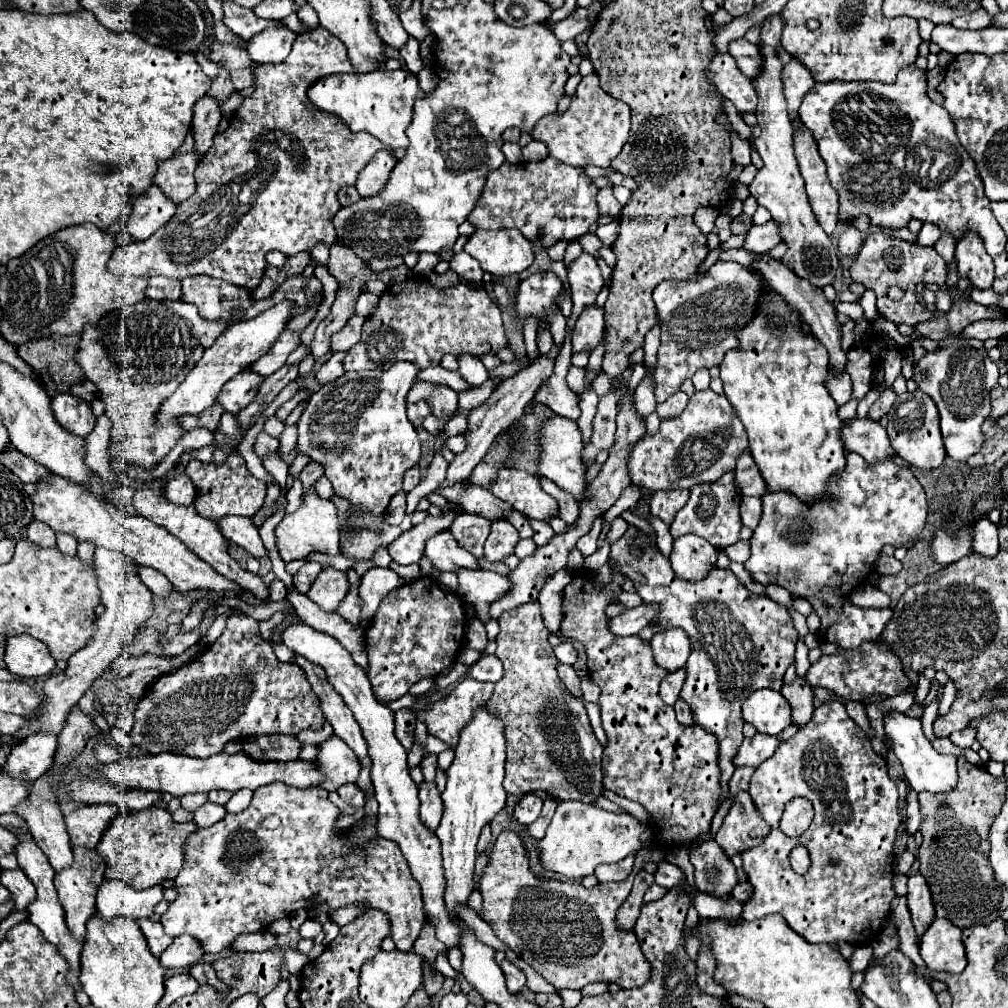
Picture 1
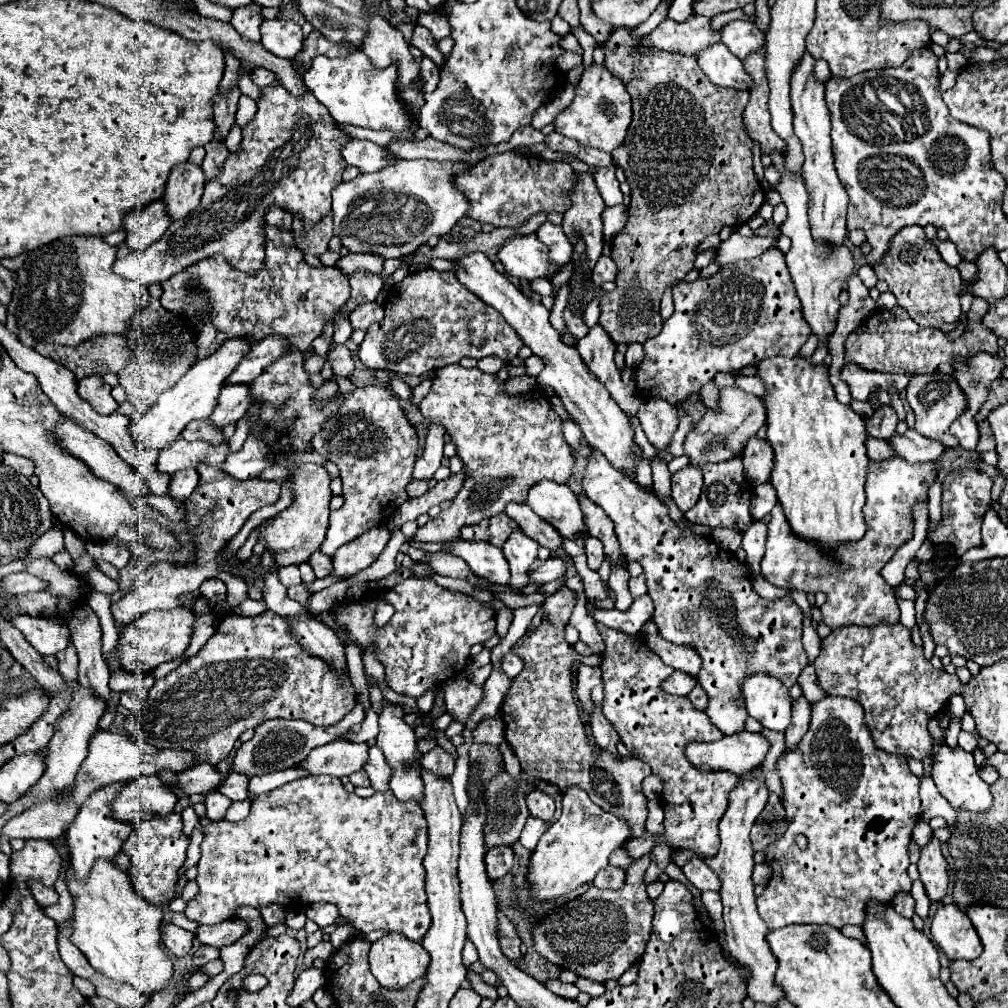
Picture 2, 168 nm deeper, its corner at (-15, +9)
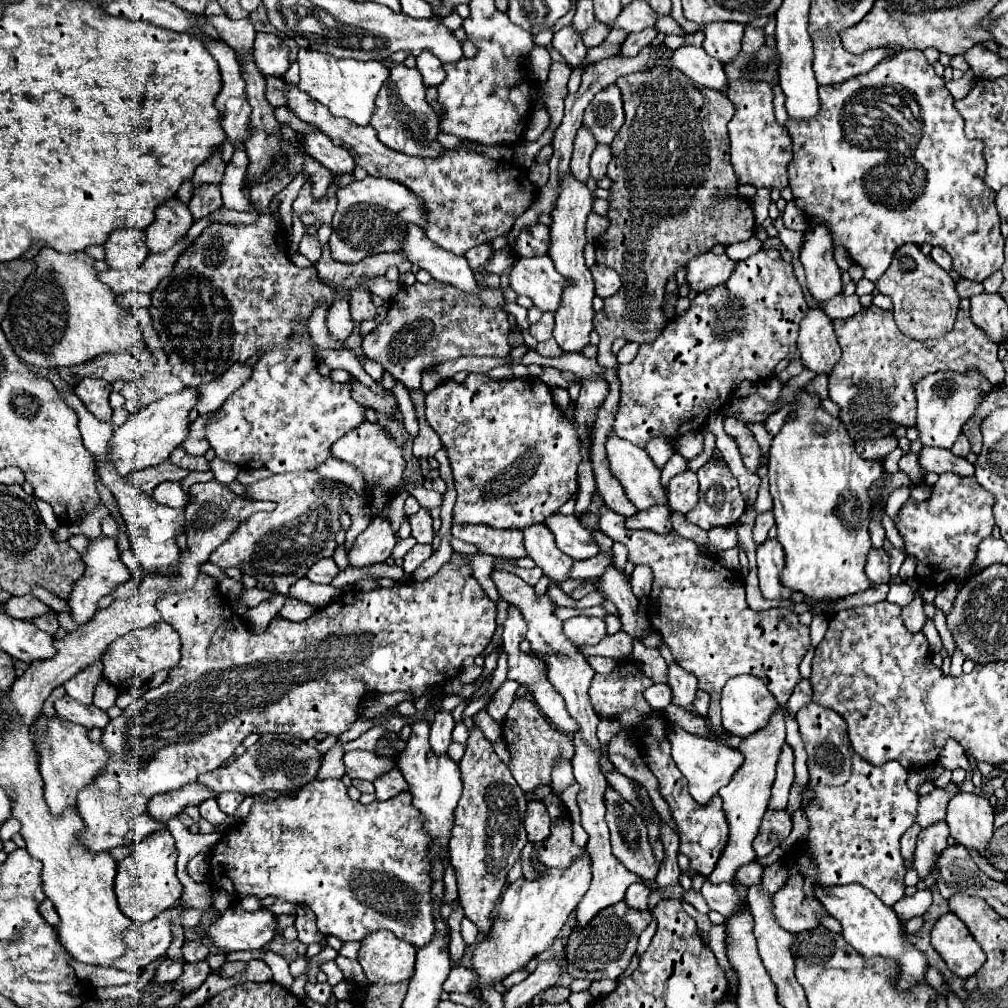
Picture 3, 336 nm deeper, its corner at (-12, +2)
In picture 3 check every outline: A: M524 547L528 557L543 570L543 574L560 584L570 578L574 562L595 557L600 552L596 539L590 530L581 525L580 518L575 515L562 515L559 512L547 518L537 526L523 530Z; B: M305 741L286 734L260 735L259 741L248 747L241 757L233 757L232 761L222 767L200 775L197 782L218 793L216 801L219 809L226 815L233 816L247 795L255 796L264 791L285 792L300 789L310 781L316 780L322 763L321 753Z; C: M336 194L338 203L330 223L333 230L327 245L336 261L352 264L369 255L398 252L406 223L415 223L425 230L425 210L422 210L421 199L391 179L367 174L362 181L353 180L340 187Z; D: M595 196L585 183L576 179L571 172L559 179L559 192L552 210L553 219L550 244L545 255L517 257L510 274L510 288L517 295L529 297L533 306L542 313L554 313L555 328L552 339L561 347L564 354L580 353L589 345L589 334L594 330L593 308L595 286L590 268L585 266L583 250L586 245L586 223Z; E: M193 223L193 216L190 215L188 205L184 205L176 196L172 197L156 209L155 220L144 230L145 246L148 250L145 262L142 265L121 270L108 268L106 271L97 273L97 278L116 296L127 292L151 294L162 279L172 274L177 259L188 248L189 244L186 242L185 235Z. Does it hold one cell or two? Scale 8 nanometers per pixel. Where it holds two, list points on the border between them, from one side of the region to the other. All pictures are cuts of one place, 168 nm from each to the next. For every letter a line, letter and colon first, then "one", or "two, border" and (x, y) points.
A: two, border (543, 524), (553, 535), (553, 542), (556, 546), (574, 561)
B: two, border (218, 794), (223, 791), (235, 791), (245, 795)
C: one
D: two, border (546, 253), (554, 268), (570, 281), (561, 294), (560, 305), (556, 309), (555, 314)
E: two, border (184, 237), (170, 249), (161, 253), (148, 254)

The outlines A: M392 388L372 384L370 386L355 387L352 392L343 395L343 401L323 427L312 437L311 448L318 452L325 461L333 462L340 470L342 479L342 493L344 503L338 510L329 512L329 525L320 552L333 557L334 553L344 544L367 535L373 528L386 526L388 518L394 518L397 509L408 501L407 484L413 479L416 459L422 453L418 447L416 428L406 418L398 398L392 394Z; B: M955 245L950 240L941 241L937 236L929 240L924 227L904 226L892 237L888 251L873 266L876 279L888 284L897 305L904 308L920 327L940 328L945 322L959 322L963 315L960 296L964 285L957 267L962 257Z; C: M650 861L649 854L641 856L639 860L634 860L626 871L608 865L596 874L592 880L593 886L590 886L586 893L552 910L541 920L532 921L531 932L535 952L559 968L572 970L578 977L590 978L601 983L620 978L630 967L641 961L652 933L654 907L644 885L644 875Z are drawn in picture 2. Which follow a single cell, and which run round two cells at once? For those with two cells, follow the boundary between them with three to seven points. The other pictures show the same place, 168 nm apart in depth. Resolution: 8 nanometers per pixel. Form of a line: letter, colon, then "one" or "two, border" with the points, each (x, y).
A: one
B: two, border (931, 240), (937, 248), (939, 255), (948, 264), (956, 267)
C: two, border (625, 871), (623, 884), (616, 889), (593, 886)

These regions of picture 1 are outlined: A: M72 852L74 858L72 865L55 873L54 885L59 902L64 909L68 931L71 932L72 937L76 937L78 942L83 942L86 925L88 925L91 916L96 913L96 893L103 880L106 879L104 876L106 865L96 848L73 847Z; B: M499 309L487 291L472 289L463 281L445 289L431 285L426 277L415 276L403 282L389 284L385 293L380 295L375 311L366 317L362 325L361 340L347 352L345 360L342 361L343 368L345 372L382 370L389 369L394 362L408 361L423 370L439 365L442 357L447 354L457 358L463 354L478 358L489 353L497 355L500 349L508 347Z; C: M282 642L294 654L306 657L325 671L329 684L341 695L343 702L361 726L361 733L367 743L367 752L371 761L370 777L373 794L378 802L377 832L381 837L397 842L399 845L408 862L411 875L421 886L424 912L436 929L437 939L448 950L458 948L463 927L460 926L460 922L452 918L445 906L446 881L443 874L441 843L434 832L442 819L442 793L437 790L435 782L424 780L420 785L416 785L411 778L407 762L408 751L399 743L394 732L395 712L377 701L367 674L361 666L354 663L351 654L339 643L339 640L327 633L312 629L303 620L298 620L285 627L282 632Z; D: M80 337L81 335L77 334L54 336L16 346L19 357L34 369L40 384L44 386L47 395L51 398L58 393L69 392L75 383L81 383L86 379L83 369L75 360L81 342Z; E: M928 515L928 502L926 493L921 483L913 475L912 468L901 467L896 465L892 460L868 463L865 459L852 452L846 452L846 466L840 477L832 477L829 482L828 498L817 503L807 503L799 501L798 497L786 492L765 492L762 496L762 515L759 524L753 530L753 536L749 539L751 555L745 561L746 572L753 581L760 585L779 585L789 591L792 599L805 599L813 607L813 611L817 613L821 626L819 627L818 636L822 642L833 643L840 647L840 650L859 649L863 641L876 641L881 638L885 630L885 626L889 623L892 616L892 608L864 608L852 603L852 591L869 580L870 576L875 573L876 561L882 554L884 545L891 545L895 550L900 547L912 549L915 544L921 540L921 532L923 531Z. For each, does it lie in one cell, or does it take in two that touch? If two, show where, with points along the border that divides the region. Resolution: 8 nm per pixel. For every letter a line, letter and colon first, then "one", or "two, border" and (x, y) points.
A: one
B: one
C: two, border (418, 785), (419, 818), (427, 828), (433, 831)
D: one
E: one

